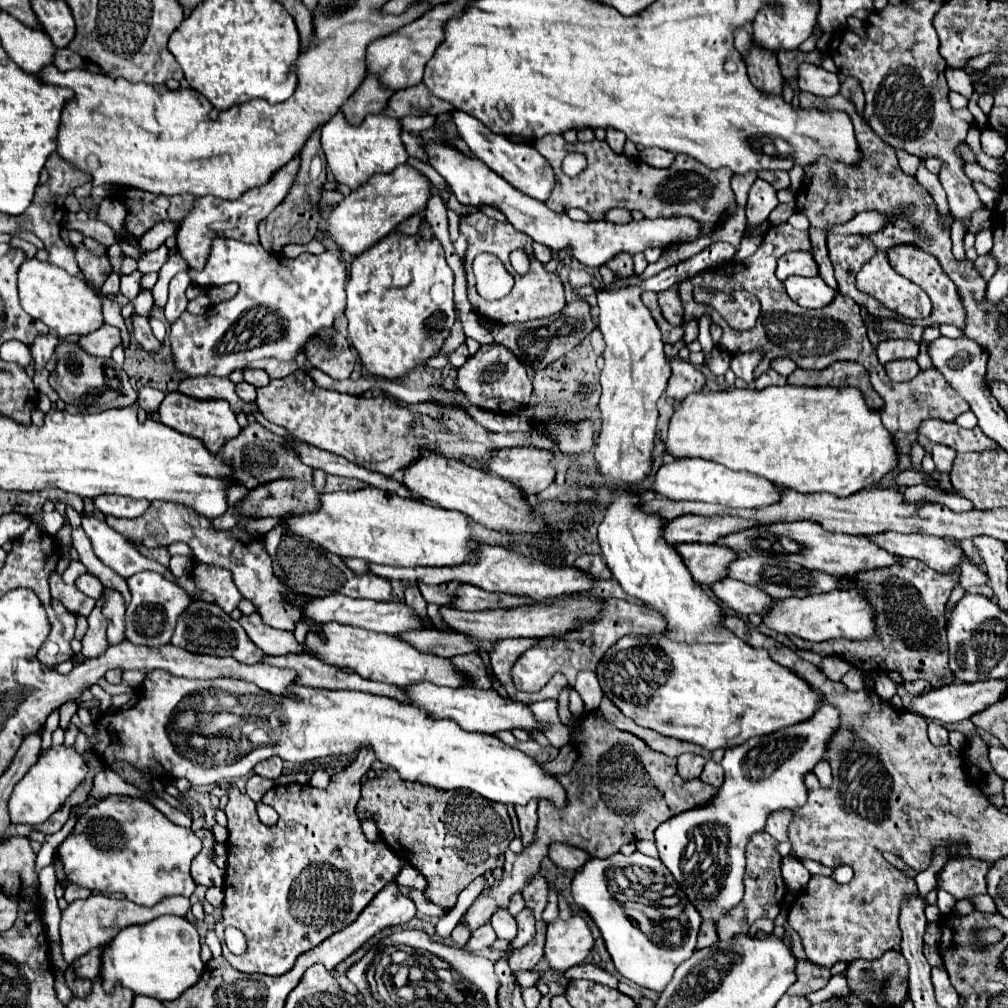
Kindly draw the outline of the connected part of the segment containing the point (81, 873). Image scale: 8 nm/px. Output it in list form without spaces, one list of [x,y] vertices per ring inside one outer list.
[[[111,795],[85,813],[71,835],[59,845],[67,879],[101,893],[125,893],[137,905],[155,905],[165,897],[191,897],[195,881],[189,875],[191,859],[201,851],[201,839],[171,823],[153,805],[127,795]]]

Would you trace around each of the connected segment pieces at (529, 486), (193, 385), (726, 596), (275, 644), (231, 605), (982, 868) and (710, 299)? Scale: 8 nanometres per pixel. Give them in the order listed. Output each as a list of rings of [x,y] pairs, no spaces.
[[[535,447],[501,449],[497,457],[483,463],[483,467],[493,475],[517,483],[529,497],[555,481],[553,455]]]
[[[195,377],[195,379],[187,379],[179,383],[179,391],[193,397],[193,399],[201,399],[201,401],[215,401],[215,399],[223,399],[227,403],[231,403],[231,409],[235,413],[245,413],[245,415],[253,415],[259,413],[259,407],[255,401],[251,403],[243,403],[237,393],[235,393],[235,385],[227,379],[227,377]]]
[[[731,577],[717,581],[713,585],[713,593],[741,617],[747,617],[751,613],[757,613],[763,617],[773,605],[771,595],[767,595],[765,591],[759,591],[759,587],[751,587]]]
[[[243,615],[239,619],[241,627],[247,631],[251,641],[257,643],[259,649],[263,649],[267,655],[287,655],[287,653],[303,653],[303,647],[295,641],[291,633],[271,629],[263,625],[259,615]]]
[[[195,563],[193,571],[191,571],[191,577],[193,577],[193,583],[199,589],[211,593],[217,599],[217,605],[227,613],[231,613],[237,607],[237,603],[243,599],[239,595],[239,591],[235,589],[231,573],[225,571],[225,569]]]
[[[967,859],[967,863],[953,863],[949,861],[941,873],[937,875],[935,889],[945,889],[957,901],[965,897],[975,897],[987,893],[987,871],[991,863]]]
[[[697,289],[695,301],[713,305],[735,331],[751,329],[759,317],[759,301],[751,293],[709,293]]]

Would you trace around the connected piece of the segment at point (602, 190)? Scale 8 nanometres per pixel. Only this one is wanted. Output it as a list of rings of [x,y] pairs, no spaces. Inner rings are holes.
[[[545,135],[543,139],[535,141],[535,149],[555,171],[555,187],[545,201],[545,205],[555,213],[565,213],[567,209],[577,207],[589,213],[593,221],[599,219],[599,213],[605,217],[605,213],[613,207],[623,207],[629,211],[639,209],[647,219],[689,215],[705,225],[705,235],[711,235],[735,207],[735,195],[729,183],[733,173],[727,169],[713,171],[689,155],[677,155],[671,167],[655,169],[639,159],[611,151],[605,141],[597,139],[591,143],[567,143],[563,135]],[[569,151],[577,151],[587,157],[587,167],[577,177],[567,177],[561,171],[561,161]]]

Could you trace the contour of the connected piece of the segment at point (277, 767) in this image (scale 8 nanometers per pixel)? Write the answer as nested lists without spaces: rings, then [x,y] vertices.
[[[279,757],[267,759],[267,761],[255,765],[255,773],[265,777],[265,779],[271,779],[271,781],[275,781],[281,775],[281,769],[283,769],[283,761]]]

